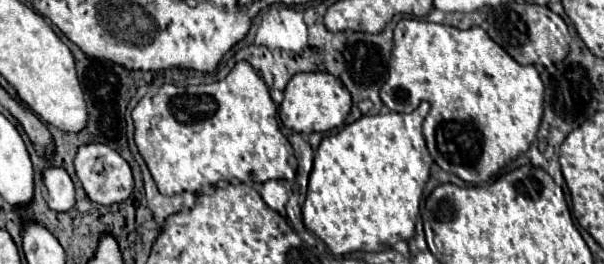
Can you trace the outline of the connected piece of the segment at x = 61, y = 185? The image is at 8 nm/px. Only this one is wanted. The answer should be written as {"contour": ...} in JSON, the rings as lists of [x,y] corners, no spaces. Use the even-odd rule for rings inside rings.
{"contour":[[[47,167],[43,171],[43,185],[47,189],[47,205],[53,211],[69,211],[75,205],[73,181],[63,167]]]}

